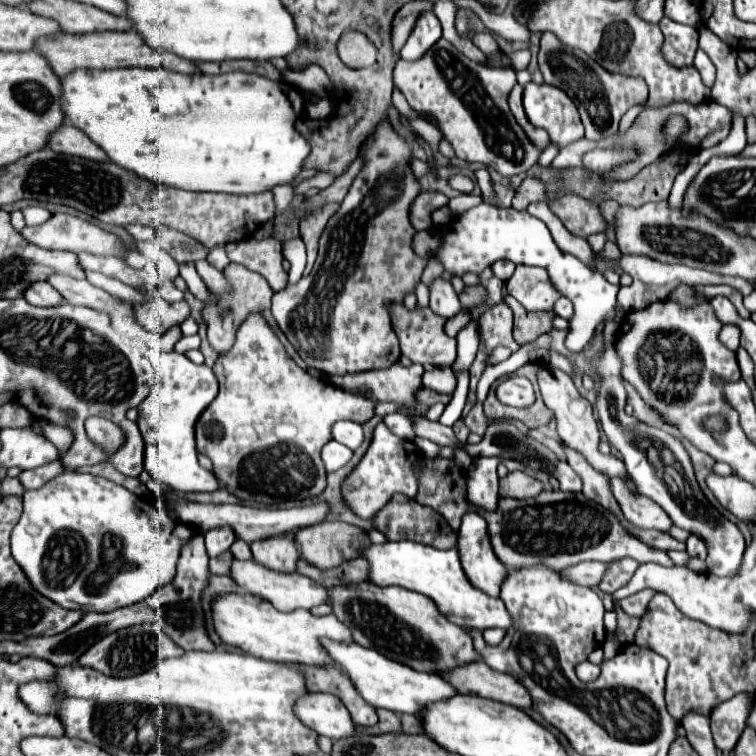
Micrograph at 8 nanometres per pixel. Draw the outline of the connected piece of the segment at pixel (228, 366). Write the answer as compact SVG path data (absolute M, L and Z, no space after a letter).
M252 314L240 324L236 344L218 356L214 372L220 382L220 392L196 422L196 444L198 452L212 460L212 470L220 486L244 502L274 506L284 500L306 500L318 496L326 488L326 470L320 460L320 448L332 438L332 424L344 418L364 424L374 416L376 408L368 396L348 392L346 388L314 378L302 370L286 354L278 336L260 314Z

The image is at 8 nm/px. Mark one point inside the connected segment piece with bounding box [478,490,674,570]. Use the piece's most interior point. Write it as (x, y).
(575, 529)

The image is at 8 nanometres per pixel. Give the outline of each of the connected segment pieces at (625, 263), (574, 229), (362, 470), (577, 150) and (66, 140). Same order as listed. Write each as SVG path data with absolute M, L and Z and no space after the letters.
M622 254L618 262L606 260L606 266L608 268L618 266L620 272L626 272L633 278L632 284L622 286L617 295L617 301L626 312L646 308L648 304L652 304L656 300L666 300L668 294L680 284L700 284L700 282L696 282L696 280L700 280L700 274L698 276L694 274L694 272L698 272L696 268L688 268L688 266L682 266L682 264L662 264L658 260L652 260L648 256L638 256L638 254Z
M564 194L558 200L548 200L552 212L562 220L568 232L588 238L590 234L604 232L606 222L598 212L594 200L584 200L576 194Z
M380 422L374 430L372 444L360 464L354 468L354 472L344 480L342 494L346 504L360 516L360 518L374 518L384 504L394 494L404 494L408 498L416 498L418 492L418 466L422 464L420 450L414 442L402 440L394 436L384 422Z
M580 138L572 146L568 144L564 150L560 150L560 154L554 158L552 166L554 168L584 168L582 156L584 156L584 152L590 152L592 148L596 148L596 142Z
M64 124L60 126L48 144L54 152L62 152L62 154L70 154L70 156L80 156L86 160L96 160L96 162L104 162L108 158L108 154L96 146L80 128L72 126L72 124Z

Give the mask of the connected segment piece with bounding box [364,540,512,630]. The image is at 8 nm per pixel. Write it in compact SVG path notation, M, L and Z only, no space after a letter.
M400 540L400 542L386 542L386 544L372 544L364 556L370 562L370 582L378 586L402 586L412 592L420 592L428 598L432 598L440 612L452 620L454 624L460 624L462 628L502 628L508 630L512 626L512 616L506 610L504 602L500 598L492 598L478 588L470 584L466 578L462 566L458 548L450 550L436 550L432 546L412 542L412 540Z

